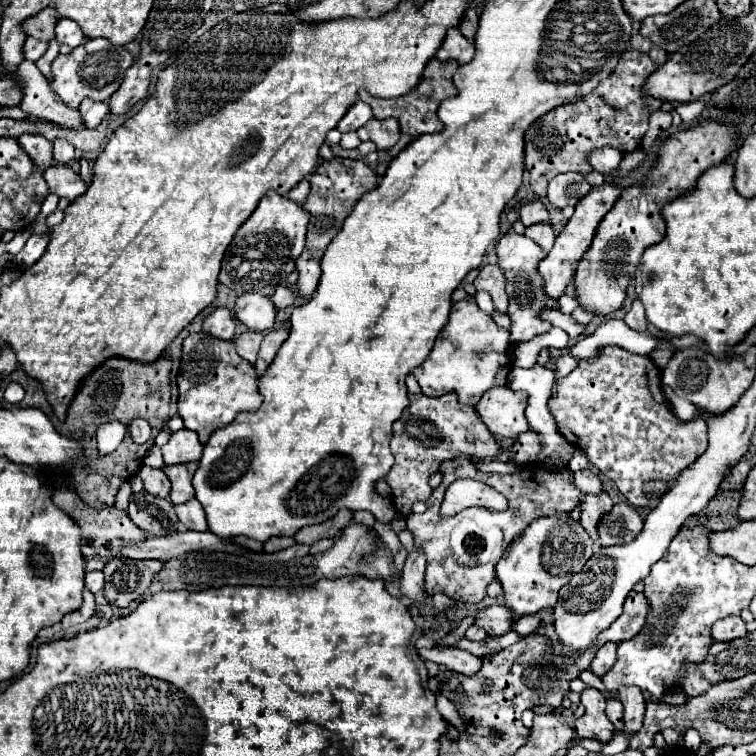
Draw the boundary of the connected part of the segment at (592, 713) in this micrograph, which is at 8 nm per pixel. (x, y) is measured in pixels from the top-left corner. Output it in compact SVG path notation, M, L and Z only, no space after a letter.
M588 687L586 691L582 691L582 705L584 705L584 715L574 723L576 729L574 741L596 739L600 743L608 743L616 729L604 713L606 699L602 697L602 693Z

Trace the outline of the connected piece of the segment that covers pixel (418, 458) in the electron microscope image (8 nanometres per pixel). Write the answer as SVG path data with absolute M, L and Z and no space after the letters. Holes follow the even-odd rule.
M448 393L442 397L418 395L402 413L402 419L394 423L394 435L390 441L392 455L396 459L390 473L384 477L392 489L392 503L400 515L410 515L416 501L426 501L432 493L428 477L438 467L460 455L472 455L476 459L496 457L502 449L492 437L488 427L480 423L474 407L460 407L456 395ZM470 415L470 417L468 417Z

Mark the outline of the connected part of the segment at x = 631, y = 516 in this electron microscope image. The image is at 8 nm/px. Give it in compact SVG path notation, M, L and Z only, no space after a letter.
M616 503L614 509L600 521L600 545L626 545L642 531L644 521L628 503Z

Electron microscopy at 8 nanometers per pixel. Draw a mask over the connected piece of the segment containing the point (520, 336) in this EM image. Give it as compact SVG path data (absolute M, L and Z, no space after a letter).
M508 231L506 235L500 237L496 243L496 253L498 253L498 267L506 275L506 295L510 299L508 305L508 317L512 321L510 325L510 343L526 343L534 339L540 333L546 333L552 325L548 321L540 319L540 313L546 309L560 309L558 301L548 297L544 291L544 279L538 275L538 263L546 257L544 249L540 249L538 243L528 239L526 235L518 235L514 231Z

